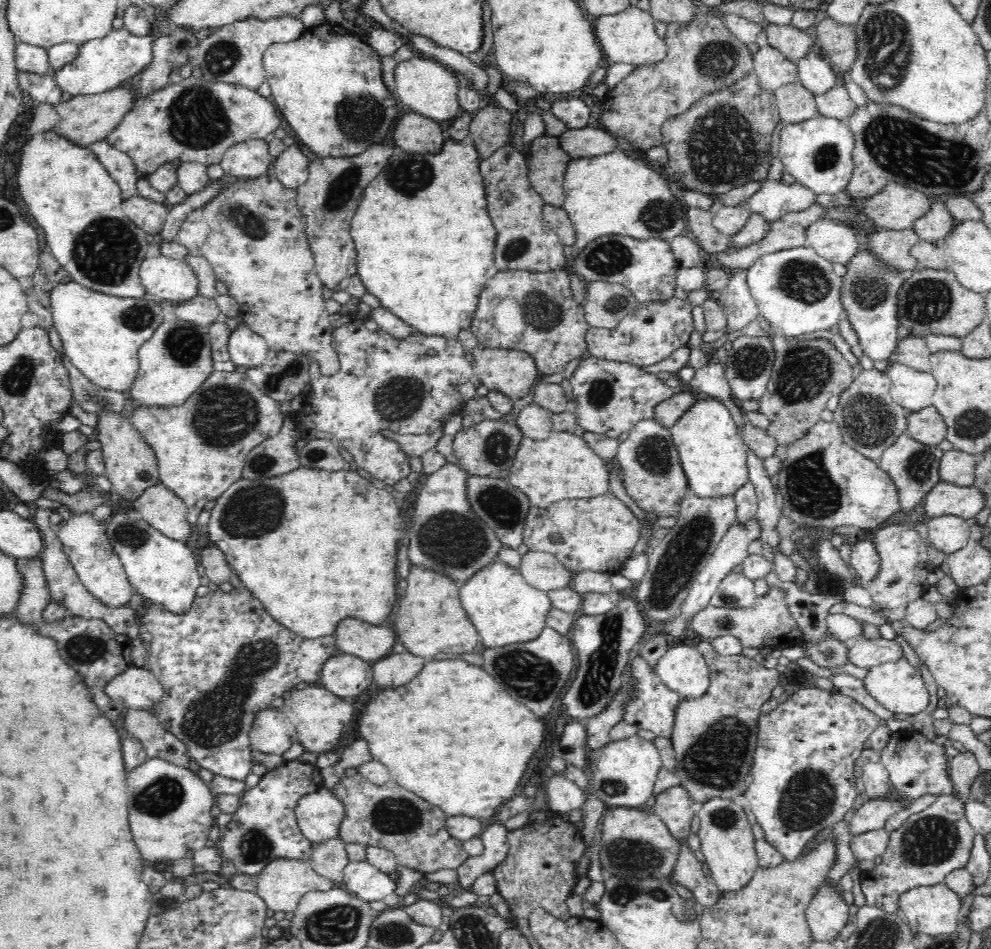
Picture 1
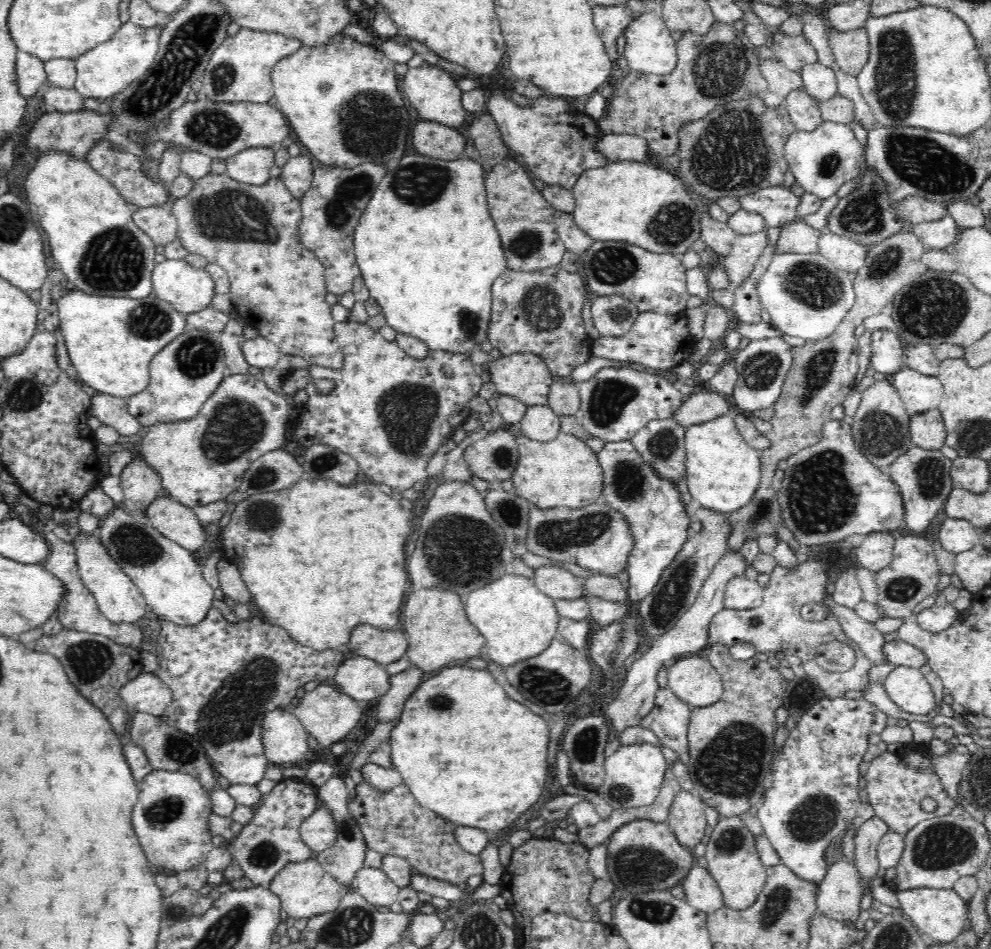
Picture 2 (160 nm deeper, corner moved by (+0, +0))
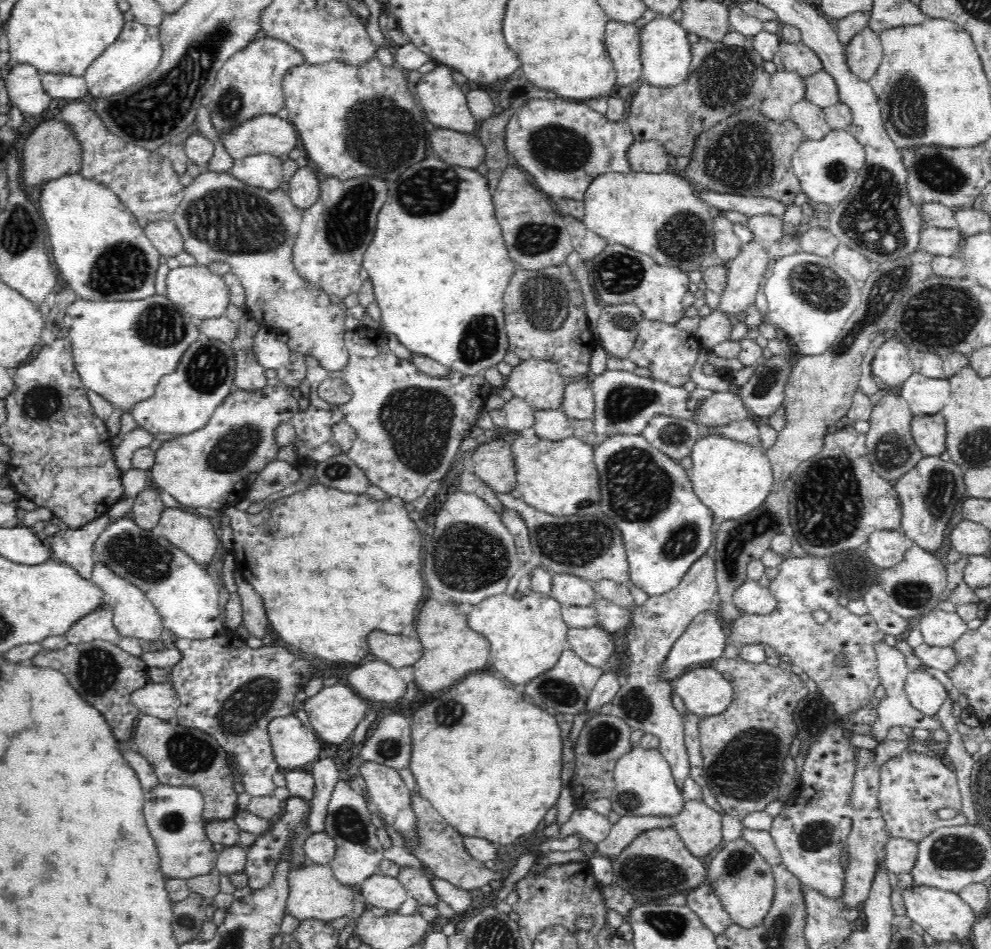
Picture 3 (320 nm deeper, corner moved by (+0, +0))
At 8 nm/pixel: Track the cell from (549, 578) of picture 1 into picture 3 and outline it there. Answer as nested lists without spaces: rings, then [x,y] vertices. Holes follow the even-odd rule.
[[[564,572],[564,574],[551,573],[550,596],[560,606],[590,606],[598,600],[592,582],[568,572]]]

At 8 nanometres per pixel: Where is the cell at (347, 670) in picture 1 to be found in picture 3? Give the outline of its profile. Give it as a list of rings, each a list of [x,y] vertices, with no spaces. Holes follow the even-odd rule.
[[[368,658],[346,674],[348,685],[360,698],[374,702],[401,699],[408,684],[392,666],[380,659]]]

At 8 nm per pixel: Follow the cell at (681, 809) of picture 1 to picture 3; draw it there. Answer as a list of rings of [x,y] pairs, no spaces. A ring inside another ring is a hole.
[[[684,800],[680,814],[673,818],[672,826],[677,830],[685,847],[699,859],[720,846],[720,841],[723,840],[721,815],[708,807],[703,800]]]

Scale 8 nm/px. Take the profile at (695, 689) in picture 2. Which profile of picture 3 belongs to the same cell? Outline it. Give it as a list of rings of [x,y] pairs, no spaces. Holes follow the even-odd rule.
[[[696,665],[671,681],[683,705],[700,718],[722,712],[734,696],[728,678],[710,665]]]

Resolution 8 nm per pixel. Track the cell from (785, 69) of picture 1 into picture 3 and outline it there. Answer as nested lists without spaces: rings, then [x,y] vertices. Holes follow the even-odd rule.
[[[776,70],[770,74],[772,94],[760,103],[761,112],[770,120],[791,120],[791,106],[805,98],[805,80],[796,72]]]

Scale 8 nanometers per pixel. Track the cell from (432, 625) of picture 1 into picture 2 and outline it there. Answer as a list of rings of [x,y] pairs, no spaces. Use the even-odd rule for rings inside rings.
[[[439,586],[416,588],[410,592],[400,608],[399,620],[402,620],[408,646],[406,654],[410,663],[418,666],[426,676],[433,675],[456,664],[470,664],[470,656],[483,656],[484,637],[470,622],[466,615],[463,598],[456,592]]]

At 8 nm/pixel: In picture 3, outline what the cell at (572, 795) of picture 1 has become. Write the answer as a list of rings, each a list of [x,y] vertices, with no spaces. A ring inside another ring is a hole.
[[[587,806],[582,810],[574,810],[574,814],[568,818],[559,828],[559,835],[565,838],[572,834],[582,833],[590,842],[595,843],[605,839],[611,823],[604,814],[594,812]]]

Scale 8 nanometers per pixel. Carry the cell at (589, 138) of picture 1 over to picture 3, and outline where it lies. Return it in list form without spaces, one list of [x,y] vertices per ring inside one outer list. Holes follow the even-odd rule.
[[[657,140],[632,141],[625,150],[632,171],[657,173],[668,171],[670,156]]]

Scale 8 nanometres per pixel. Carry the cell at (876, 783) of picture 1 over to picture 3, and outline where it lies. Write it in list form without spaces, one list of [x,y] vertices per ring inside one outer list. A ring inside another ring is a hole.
[[[902,752],[880,765],[878,771],[878,810],[886,821],[890,837],[918,842],[936,827],[967,823],[962,812],[962,797],[955,772],[939,754]],[[950,808],[954,816],[948,820],[938,817],[937,810]]]

